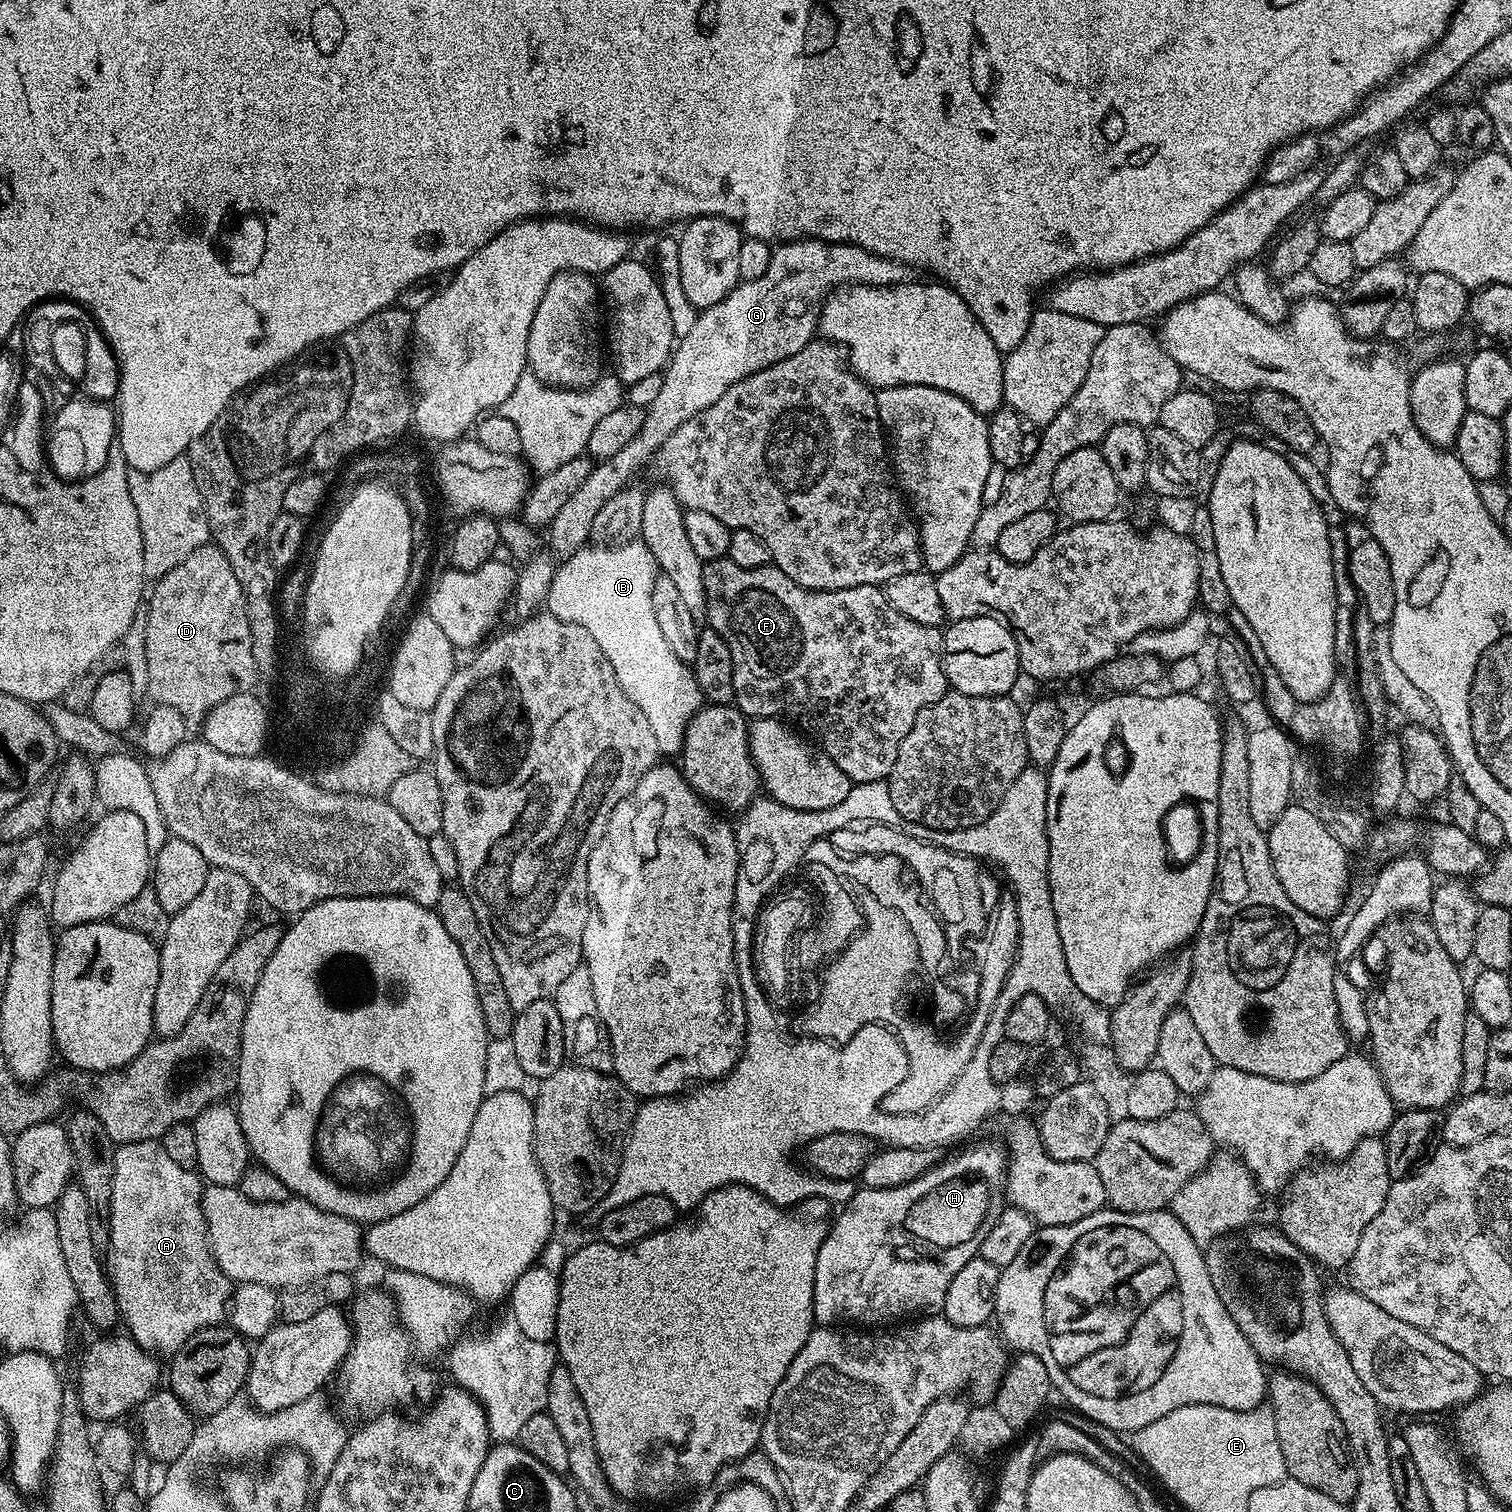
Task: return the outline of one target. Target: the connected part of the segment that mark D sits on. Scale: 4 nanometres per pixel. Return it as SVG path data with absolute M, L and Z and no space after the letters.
M212 542L194 550L184 561L155 581L153 588L156 589L153 592L151 589L146 600L148 609L148 617L146 618L146 674L148 675L148 686L146 692L147 695L153 696L151 699L155 703L172 706L174 710L178 710L178 714L182 714L182 718L187 720L189 725L196 726L207 718L208 712L214 710L214 706L218 706L218 702L226 702L226 698L230 698L234 694L249 691L253 687L251 684L258 680L256 663L254 662L254 646L250 638L250 618L246 610L244 591L242 586L238 586L238 577L235 576L230 562L226 562L226 554L222 554L222 550Z

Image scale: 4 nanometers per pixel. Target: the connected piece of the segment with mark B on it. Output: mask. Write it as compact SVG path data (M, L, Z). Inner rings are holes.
M643 542L618 544L615 548L585 546L557 567L548 591L546 608L562 622L582 626L582 630L590 633L594 642L602 646L602 654L610 658L610 666L614 666L614 674L622 690L626 690L626 698L630 698L630 702L634 702L634 706L638 706L638 710L642 710L650 721L658 750L665 757L675 757L679 753L680 743L684 741L684 731L690 718L700 711L705 699L698 690L691 667L676 657L670 646L666 646L666 638L662 638L662 630L658 630L658 618L654 618L652 601L657 575L654 558Z

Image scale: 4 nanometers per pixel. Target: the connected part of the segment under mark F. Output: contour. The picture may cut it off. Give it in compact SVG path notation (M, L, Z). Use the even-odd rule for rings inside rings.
M725 558L705 563L704 585L706 586L706 610L708 611L707 627L722 634L722 642L730 646L730 658L734 658L735 707L739 708L745 717L779 718L785 722L794 722L795 727L803 730L809 737L817 736L817 738L812 738L818 741L819 747L832 759L834 766L838 766L838 770L842 770L842 774L846 774L846 778L850 778L853 784L887 780L889 774L894 770L894 758L898 758L898 746L902 746L902 738L910 734L910 726L914 726L914 718L918 718L920 711L938 702L938 698L942 698L944 693L949 691L950 685L944 673L943 631L939 627L931 628L898 614L898 610L894 610L894 606L890 606L885 600L883 587L874 584L863 584L857 588L834 590L833 592L809 592L808 589L798 586L798 582L791 580L778 567L743 568L734 566L732 560Z

